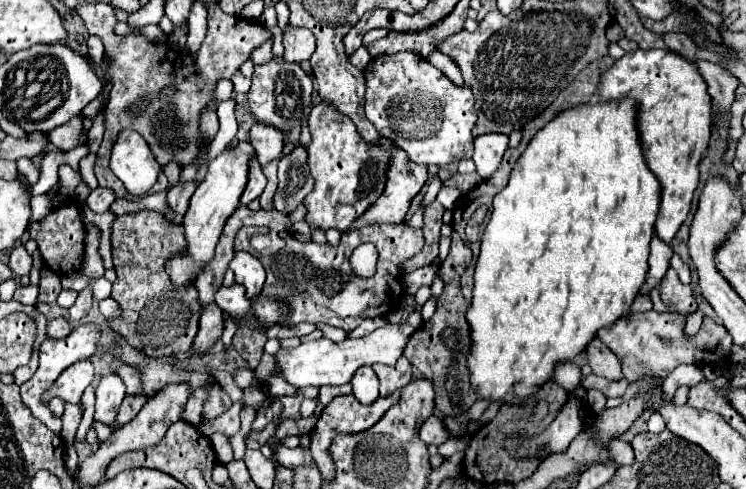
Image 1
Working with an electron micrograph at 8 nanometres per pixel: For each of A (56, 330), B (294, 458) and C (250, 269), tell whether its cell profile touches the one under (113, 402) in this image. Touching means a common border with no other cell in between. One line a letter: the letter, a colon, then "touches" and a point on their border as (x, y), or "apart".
A: apart
B: apart
C: apart

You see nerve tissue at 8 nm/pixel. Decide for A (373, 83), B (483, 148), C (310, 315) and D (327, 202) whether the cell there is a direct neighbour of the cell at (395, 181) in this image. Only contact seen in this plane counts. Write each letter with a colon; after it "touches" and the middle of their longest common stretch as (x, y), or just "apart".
A: touches (410, 158)
B: apart
C: touches (376, 223)
D: touches (381, 193)

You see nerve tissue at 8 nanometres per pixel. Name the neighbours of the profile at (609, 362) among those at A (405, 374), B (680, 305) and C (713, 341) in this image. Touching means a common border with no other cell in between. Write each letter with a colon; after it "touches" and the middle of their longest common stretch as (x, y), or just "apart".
A: apart
B: apart
C: touches (613, 352)

